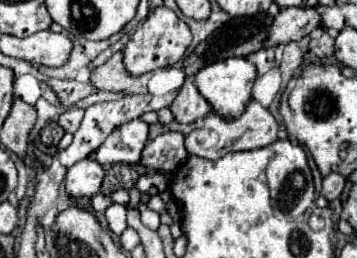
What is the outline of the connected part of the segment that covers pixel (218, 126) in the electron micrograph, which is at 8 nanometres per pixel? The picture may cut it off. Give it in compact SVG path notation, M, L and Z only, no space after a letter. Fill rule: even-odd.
M251 100L245 108L245 112L235 118L235 120L223 120L215 114L207 114L205 122L201 128L193 130L187 138L185 138L185 148L189 152L189 156L201 156L201 158L209 158L209 160L217 160L221 156L225 156L227 152L239 152L239 150L255 150L255 148L263 148L269 146L277 140L277 120L271 116L271 112L267 108L263 108L259 102Z

